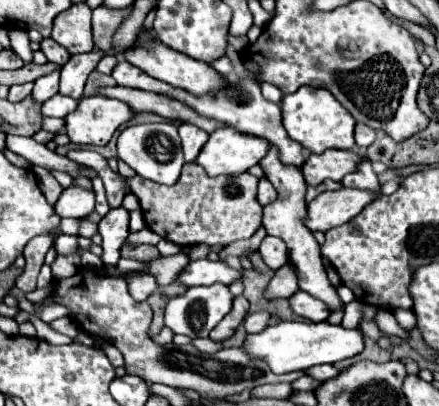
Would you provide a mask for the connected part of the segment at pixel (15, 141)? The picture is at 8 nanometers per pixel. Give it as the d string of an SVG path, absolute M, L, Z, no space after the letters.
M6 136L6 144L8 144L8 150L26 158L30 164L36 164L36 166L42 166L46 170L58 170L58 172L64 172L72 178L96 178L96 170L94 168L84 168L84 166L78 166L76 162L72 162L70 158L66 156L60 156L52 150L48 150L46 146L40 146L36 140L32 138L22 138L22 136Z

